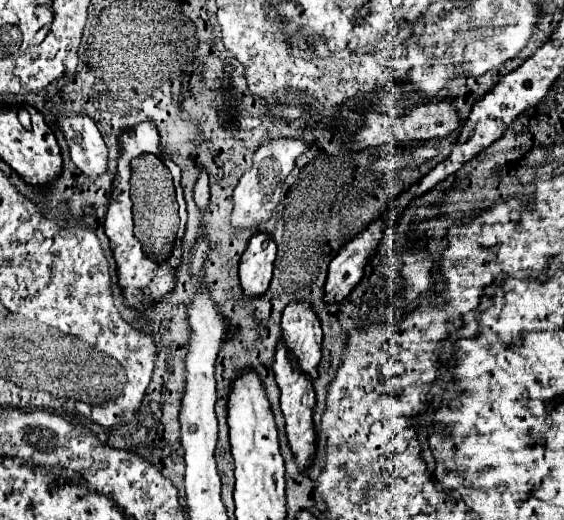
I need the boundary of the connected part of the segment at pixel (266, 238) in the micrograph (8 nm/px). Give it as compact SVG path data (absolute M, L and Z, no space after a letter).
M255 230L239 264L239 278L245 294L261 296L269 288L275 252L277 248L271 234L265 230Z

